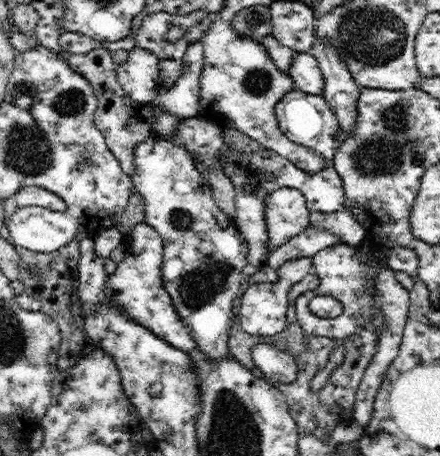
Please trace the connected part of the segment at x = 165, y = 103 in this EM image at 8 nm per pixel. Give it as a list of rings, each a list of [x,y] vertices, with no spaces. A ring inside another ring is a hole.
[[[198,40],[188,46],[182,62],[182,77],[176,84],[166,88],[153,101],[160,109],[170,112],[170,115],[183,119],[196,117],[200,108],[202,93],[200,80],[204,66],[203,42]]]

